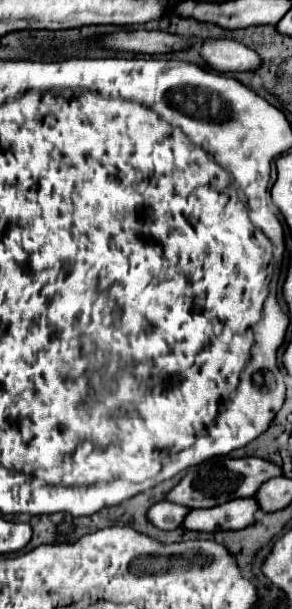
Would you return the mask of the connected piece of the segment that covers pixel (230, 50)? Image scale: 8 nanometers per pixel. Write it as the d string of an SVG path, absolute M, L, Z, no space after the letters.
M207 39L201 47L201 55L213 69L223 73L257 71L261 67L261 57L255 51L231 39Z

